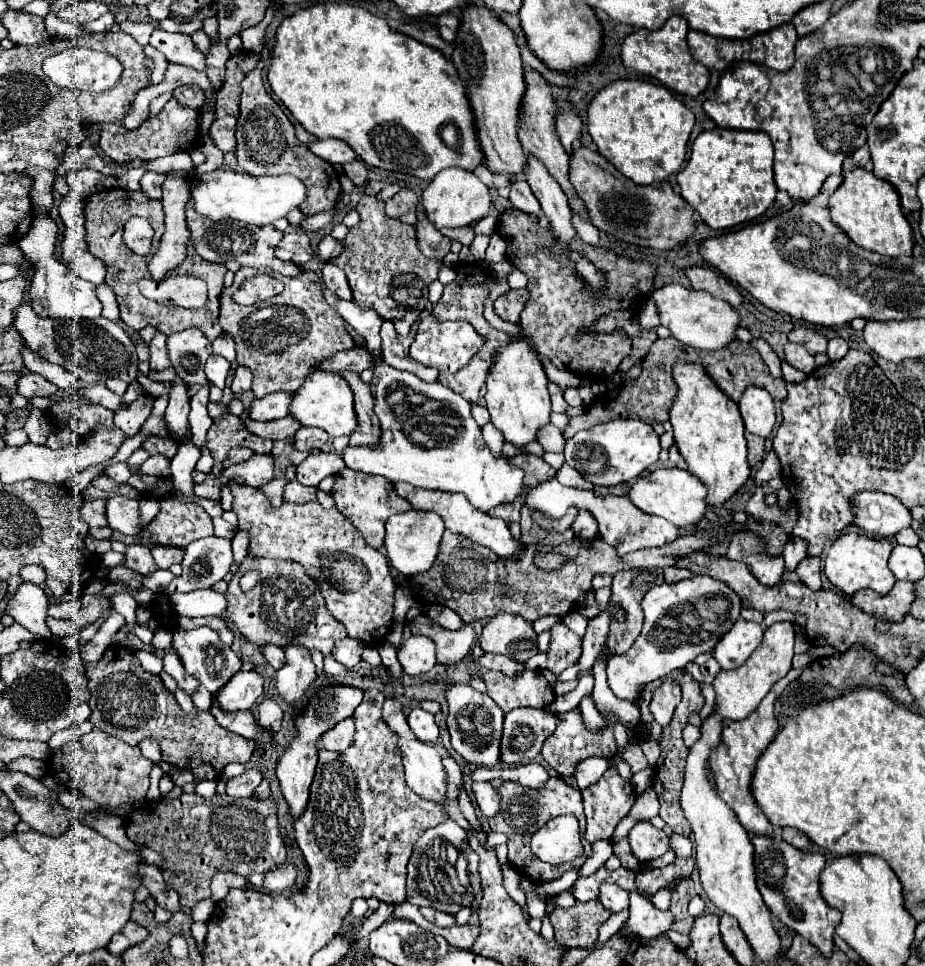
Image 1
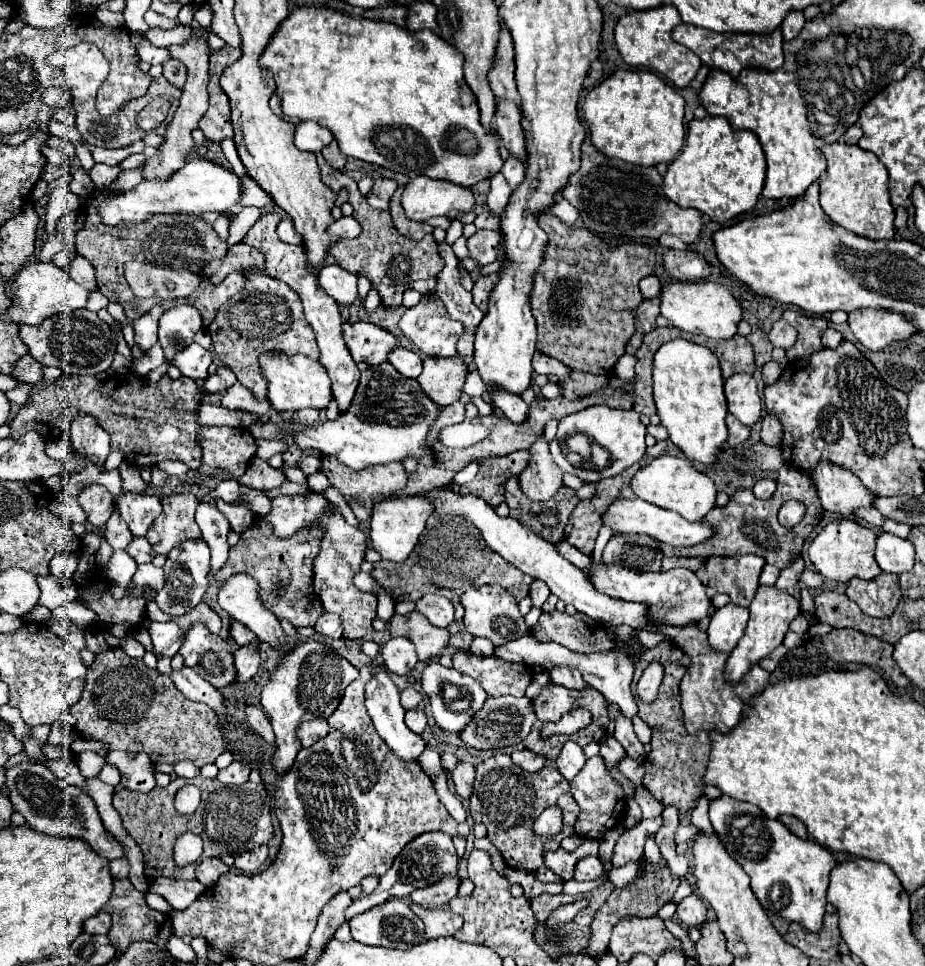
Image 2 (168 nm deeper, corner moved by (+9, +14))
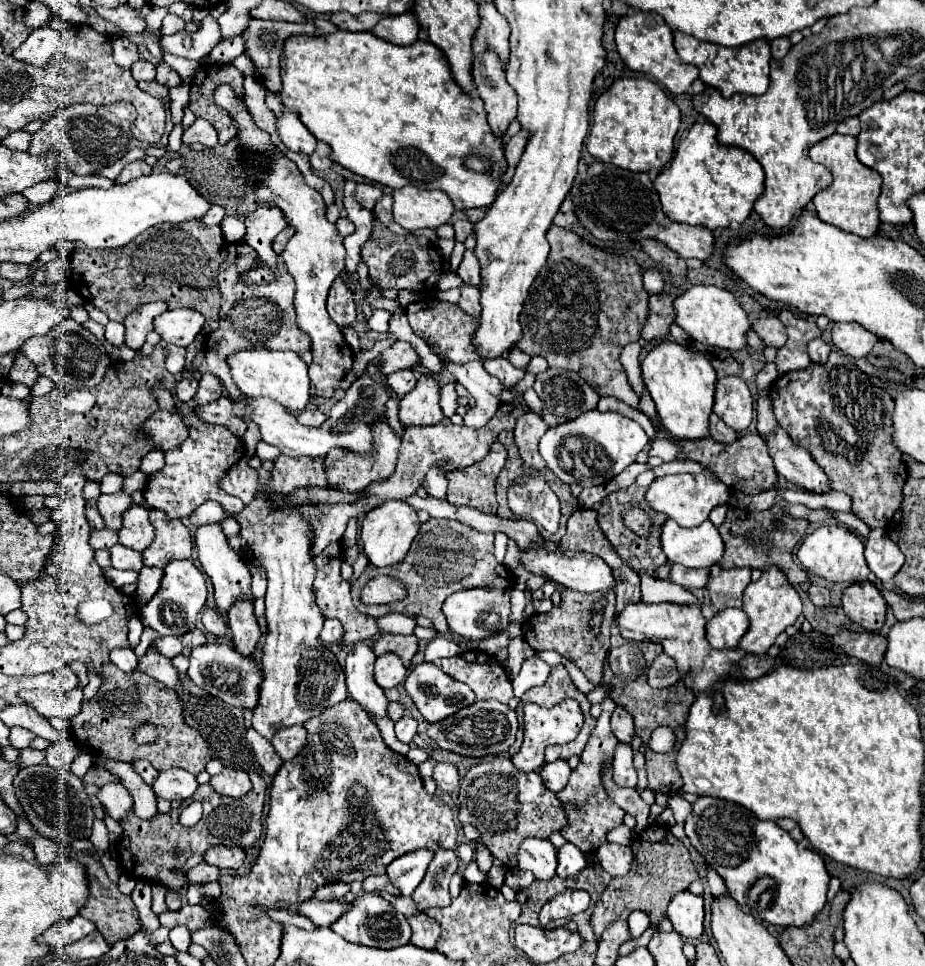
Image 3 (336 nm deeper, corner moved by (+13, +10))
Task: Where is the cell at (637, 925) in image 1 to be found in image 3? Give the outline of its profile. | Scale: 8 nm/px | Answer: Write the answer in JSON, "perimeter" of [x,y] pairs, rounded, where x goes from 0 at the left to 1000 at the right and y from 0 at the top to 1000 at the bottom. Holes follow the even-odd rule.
{"perimeter":[[[652,874],[645,880],[650,899],[654,903],[658,903],[663,909],[665,907],[676,907],[684,894],[684,884],[682,884],[682,876],[671,876],[671,874]]]}

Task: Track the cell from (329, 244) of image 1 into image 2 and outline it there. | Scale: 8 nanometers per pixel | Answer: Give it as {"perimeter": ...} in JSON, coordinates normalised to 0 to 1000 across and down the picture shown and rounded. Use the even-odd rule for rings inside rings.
{"perimeter":[[[371,224],[369,228],[364,228],[356,234],[356,240],[366,246],[384,246],[390,240],[390,234],[384,230],[382,224]]]}

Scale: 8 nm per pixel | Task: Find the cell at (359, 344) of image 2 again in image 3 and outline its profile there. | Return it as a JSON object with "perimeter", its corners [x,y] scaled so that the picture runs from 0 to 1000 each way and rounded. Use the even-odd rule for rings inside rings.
{"perimeter":[[[429,352],[425,358],[421,358],[416,364],[410,366],[410,373],[412,373],[412,377],[408,379],[408,383],[412,387],[423,387],[427,383],[446,381],[453,375],[453,369],[442,354]]]}

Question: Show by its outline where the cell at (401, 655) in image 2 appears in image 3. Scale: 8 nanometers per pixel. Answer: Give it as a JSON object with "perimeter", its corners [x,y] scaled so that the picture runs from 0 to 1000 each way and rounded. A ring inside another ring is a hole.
{"perimeter":[[[416,675],[405,683],[405,706],[412,708],[414,714],[427,712],[438,706],[440,692],[434,687],[434,681],[425,675]]]}

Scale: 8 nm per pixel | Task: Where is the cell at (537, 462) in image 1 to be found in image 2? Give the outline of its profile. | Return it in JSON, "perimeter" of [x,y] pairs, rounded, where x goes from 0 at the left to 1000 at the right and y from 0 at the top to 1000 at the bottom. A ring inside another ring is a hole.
{"perimeter":[[[561,466],[542,474],[526,474],[520,478],[516,493],[505,501],[505,509],[522,516],[531,526],[544,520],[546,499],[552,493],[561,493],[572,478],[572,468]]]}

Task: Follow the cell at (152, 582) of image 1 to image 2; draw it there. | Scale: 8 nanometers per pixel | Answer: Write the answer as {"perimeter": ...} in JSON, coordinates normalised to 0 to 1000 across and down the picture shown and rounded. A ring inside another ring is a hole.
{"perimeter":[[[124,569],[116,586],[116,592],[118,592],[116,596],[122,607],[135,607],[142,602],[144,598],[142,594],[146,588],[148,588],[148,582],[135,569]]]}

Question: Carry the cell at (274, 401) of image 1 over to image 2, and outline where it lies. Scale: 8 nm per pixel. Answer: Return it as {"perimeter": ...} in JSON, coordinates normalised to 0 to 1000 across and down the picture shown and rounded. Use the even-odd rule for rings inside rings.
{"perimeter":[[[254,395],[250,402],[245,402],[239,408],[239,420],[248,422],[248,424],[261,424],[276,433],[282,433],[291,424],[293,418],[291,418],[291,414],[284,414],[284,416],[274,414],[274,410],[269,410],[269,404]]]}

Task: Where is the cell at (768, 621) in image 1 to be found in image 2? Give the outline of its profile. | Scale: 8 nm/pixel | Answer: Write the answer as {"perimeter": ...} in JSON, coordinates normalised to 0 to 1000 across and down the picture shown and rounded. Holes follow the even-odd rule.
{"perimeter":[[[827,586],[825,588],[825,592],[823,592],[823,605],[825,607],[836,607],[838,602],[840,602],[840,598],[842,598],[842,588],[836,588],[836,586]]]}

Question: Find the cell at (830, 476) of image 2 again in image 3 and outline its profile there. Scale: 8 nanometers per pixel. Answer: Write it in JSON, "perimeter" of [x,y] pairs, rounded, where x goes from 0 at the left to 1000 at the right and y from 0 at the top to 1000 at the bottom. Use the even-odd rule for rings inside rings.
{"perimeter":[[[840,443],[836,451],[827,453],[827,458],[844,493],[877,511],[898,509],[896,495],[892,493],[892,489],[888,489],[888,484],[883,484],[875,466],[859,462],[846,443]]]}

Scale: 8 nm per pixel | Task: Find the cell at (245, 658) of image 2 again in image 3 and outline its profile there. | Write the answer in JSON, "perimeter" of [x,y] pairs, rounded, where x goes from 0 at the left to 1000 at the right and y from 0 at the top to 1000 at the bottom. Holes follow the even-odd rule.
{"perimeter":[[[274,621],[254,623],[254,627],[248,631],[248,650],[252,654],[254,673],[263,679],[274,679],[282,660],[282,650],[274,636]]]}

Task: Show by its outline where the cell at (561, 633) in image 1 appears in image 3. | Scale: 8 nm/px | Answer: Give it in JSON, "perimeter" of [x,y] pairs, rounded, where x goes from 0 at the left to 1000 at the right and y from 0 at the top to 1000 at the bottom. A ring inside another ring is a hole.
{"perimeter":[[[606,613],[606,627],[598,629],[591,636],[578,636],[572,642],[565,644],[565,660],[572,665],[572,669],[578,675],[585,673],[600,673],[609,677],[611,681],[619,683],[641,706],[643,710],[650,708],[650,696],[652,696],[652,683],[658,675],[658,652],[665,636],[665,617],[663,613],[645,613],[645,615],[628,615],[628,613]],[[654,621],[656,629],[652,631],[652,648],[650,656],[641,656],[637,642],[641,638],[641,623]]]}

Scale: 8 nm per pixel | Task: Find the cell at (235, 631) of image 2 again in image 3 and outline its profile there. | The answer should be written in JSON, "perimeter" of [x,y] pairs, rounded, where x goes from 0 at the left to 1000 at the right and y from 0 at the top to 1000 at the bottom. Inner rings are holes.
{"perimeter":[[[224,631],[219,636],[219,648],[224,654],[228,654],[235,660],[241,660],[245,656],[245,646],[239,644],[239,638],[235,631]]]}

